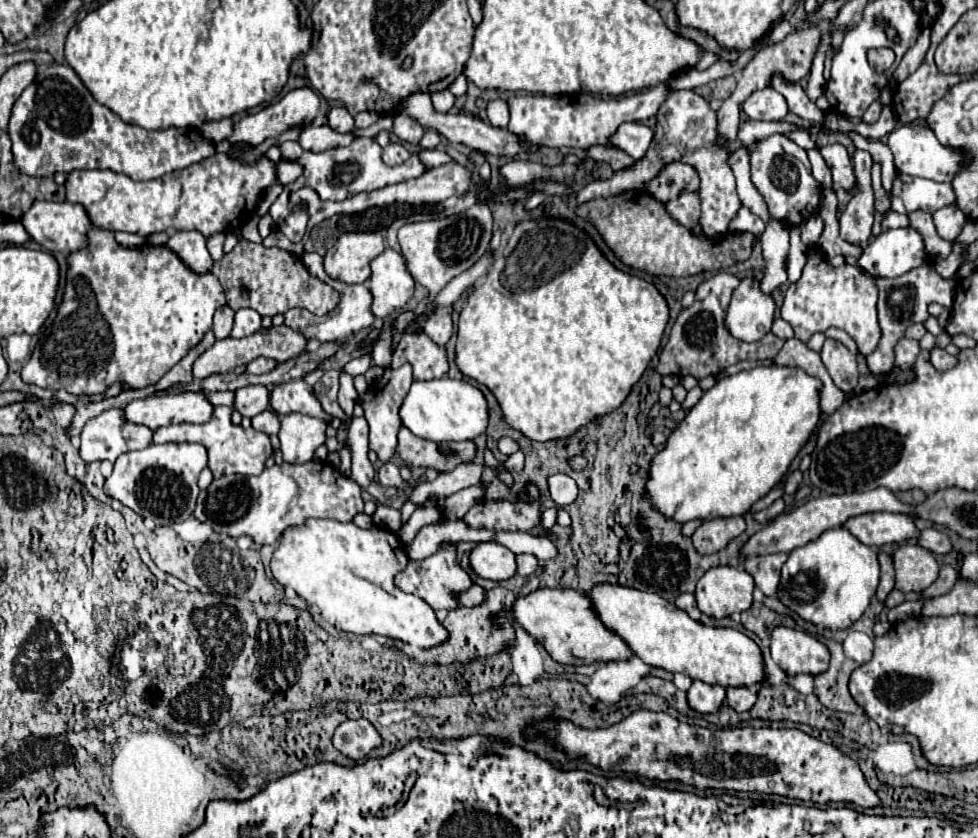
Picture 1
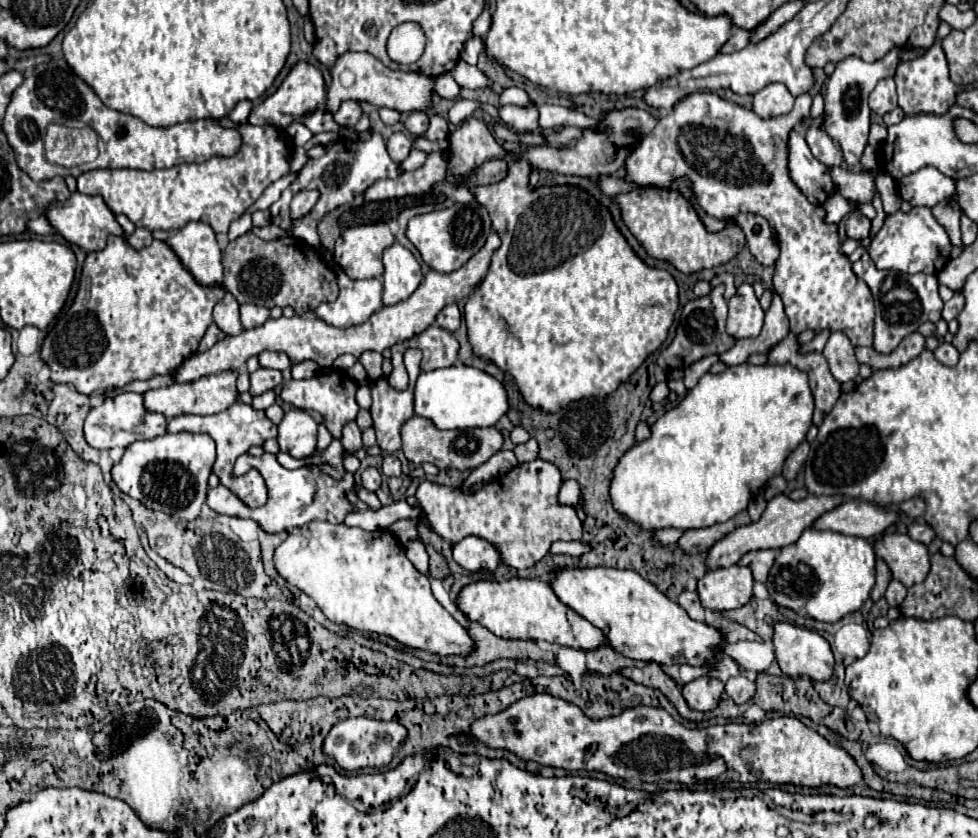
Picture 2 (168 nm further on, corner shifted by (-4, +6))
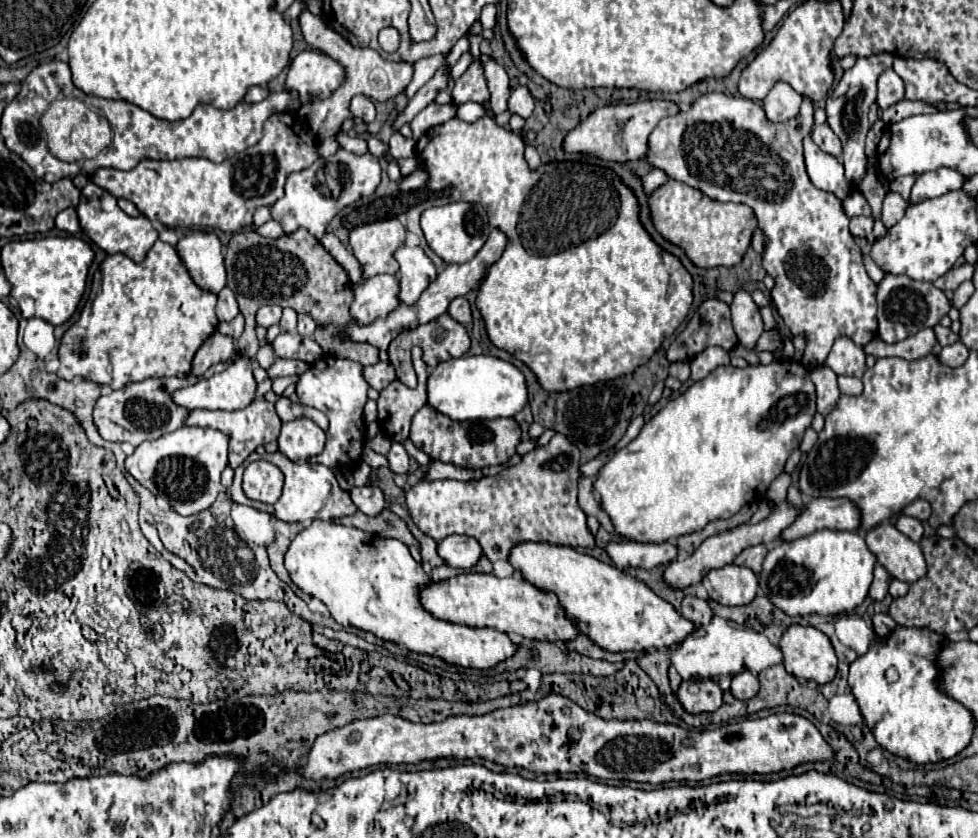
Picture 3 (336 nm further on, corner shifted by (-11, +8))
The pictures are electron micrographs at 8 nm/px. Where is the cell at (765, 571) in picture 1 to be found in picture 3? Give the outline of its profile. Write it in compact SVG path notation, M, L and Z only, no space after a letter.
M765 545L747 547L747 549L735 559L735 563L753 569L753 571L759 575L759 573L761 573L761 565L763 565L763 561L765 561L765 555L767 555L767 547L765 547Z

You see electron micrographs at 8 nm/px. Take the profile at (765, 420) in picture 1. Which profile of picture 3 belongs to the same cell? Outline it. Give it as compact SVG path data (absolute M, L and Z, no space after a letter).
M775 361L769 365L747 365L745 369L737 369L731 365L719 367L719 369L711 371L705 379L693 383L693 387L689 387L683 395L669 401L665 409L661 409L649 423L645 423L645 427L641 429L637 439L633 439L627 447L619 449L617 453L611 455L607 465L601 467L597 481L595 481L595 491L601 497L601 507L609 513L615 529L621 535L625 535L627 539L639 541L639 543L663 543L663 541L699 531L711 521L727 519L727 517L735 515L743 505L765 497L771 481L775 477L779 477L779 473L783 473L787 457L799 447L805 429L813 421L813 415L815 415L815 385L809 377L809 371L801 363L797 363L797 361Z

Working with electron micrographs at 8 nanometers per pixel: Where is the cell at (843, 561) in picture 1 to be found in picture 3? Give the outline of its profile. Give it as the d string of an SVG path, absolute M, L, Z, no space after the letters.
M821 529L807 537L795 539L795 541L781 541L777 543L763 561L763 571L759 575L759 587L765 591L769 601L783 609L787 615L839 615L839 613L851 613L855 607L859 607L871 587L873 581L873 567L877 563L877 557L869 551L863 535L853 531L831 531Z

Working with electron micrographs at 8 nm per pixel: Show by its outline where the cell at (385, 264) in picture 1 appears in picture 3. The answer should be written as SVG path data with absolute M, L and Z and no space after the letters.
M403 245L395 251L395 259L399 263L399 299L401 303L413 305L427 289L427 285L435 279L435 265L421 247Z

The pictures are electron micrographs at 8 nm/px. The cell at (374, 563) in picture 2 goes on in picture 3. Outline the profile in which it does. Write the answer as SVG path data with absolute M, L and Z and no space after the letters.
M313 521L291 541L285 569L291 581L307 595L321 599L343 627L369 631L413 653L435 655L461 667L489 669L517 651L517 645L497 629L449 623L425 611L421 591L431 585L431 577L399 539L385 539L335 521Z

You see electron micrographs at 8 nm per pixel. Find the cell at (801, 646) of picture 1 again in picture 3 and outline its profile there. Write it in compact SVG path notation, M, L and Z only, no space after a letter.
M789 625L779 641L779 647L789 675L811 679L819 685L835 679L837 655L829 637L819 629Z

